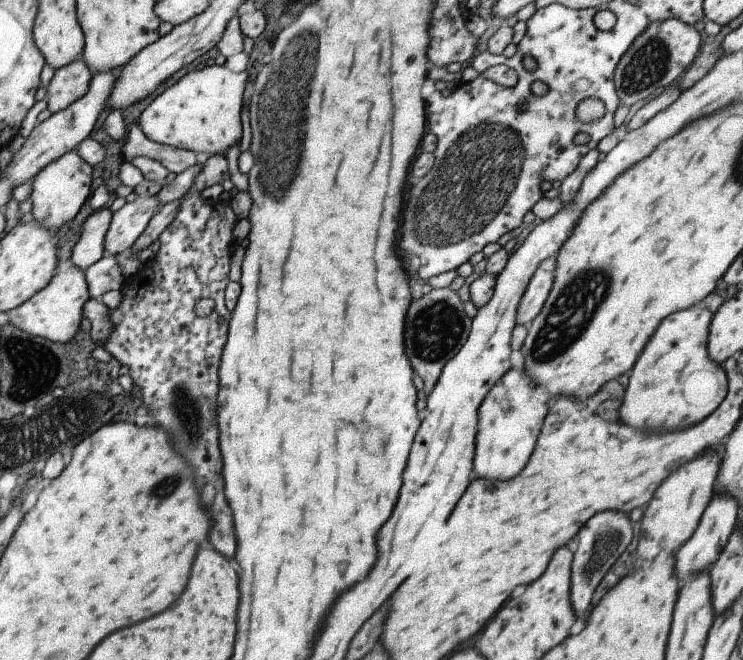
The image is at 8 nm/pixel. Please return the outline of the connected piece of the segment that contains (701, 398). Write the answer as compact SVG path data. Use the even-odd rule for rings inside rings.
M699 301L663 318L630 368L623 402L617 410L621 422L633 428L671 432L701 422L719 406L727 390L727 379L722 365L718 365L706 349L712 314Z

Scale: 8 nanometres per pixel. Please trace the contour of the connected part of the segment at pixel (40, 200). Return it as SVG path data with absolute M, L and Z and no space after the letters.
M76 149L70 150L46 164L33 178L30 213L32 219L41 224L49 233L55 234L57 228L63 227L64 222L69 222L79 212L89 196L92 166L89 166L78 155Z

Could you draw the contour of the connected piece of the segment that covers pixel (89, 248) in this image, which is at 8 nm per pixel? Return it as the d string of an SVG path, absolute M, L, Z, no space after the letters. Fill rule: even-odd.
M100 208L82 218L79 239L72 248L70 260L82 271L97 262L104 254L103 239L108 229L112 212Z

